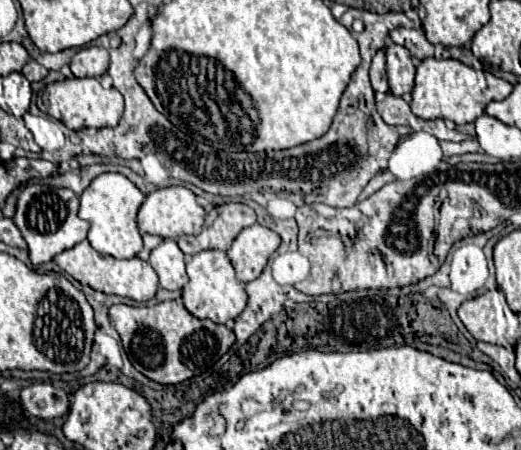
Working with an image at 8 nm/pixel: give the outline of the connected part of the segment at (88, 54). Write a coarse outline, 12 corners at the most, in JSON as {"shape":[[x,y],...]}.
{"shape":[[84,47],[72,57],[76,77],[100,77],[108,69],[104,47]]}

